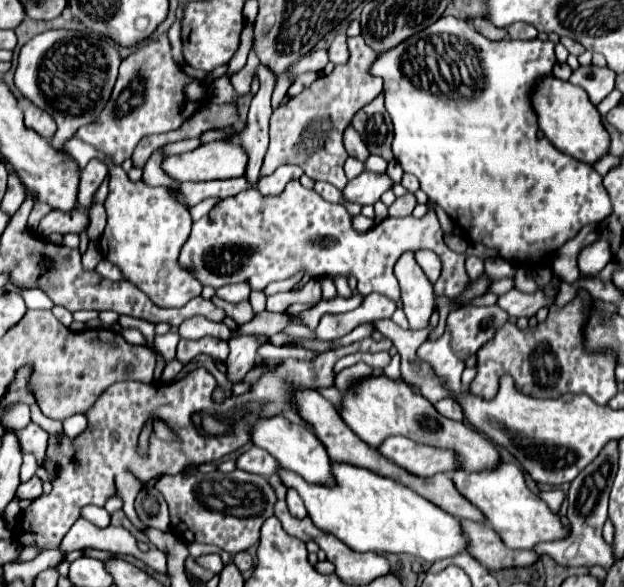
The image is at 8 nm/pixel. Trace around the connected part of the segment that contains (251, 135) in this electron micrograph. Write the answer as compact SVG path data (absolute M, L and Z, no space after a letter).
M263 65L257 69L257 77L259 77L261 87L259 87L257 95L251 101L247 127L239 137L239 143L243 145L243 149L249 155L245 177L249 181L253 181L253 183L259 179L261 161L265 157L267 143L269 143L269 117L273 113L273 109L271 109L271 93L273 93L275 79L277 79L269 69L263 69Z

